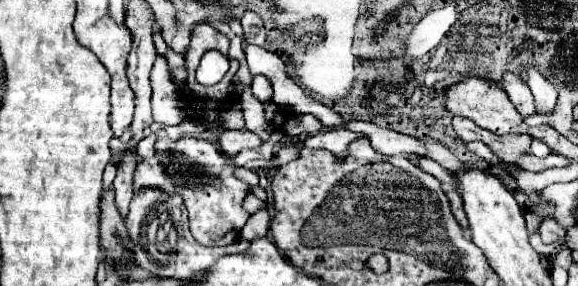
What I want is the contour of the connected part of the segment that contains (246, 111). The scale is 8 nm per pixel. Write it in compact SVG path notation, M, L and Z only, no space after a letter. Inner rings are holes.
M245 86L239 100L243 106L243 118L245 118L245 128L249 128L251 132L255 132L261 140L267 140L269 134L273 132L273 128L269 126L269 122L265 120L265 106L261 100L257 100L253 96L253 92L249 90L251 86Z

